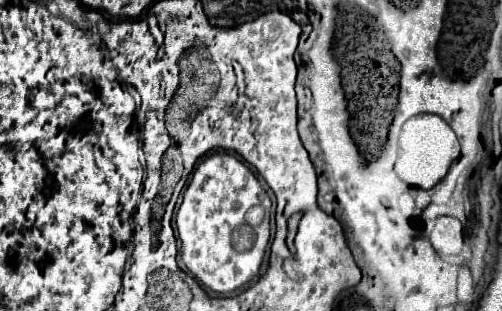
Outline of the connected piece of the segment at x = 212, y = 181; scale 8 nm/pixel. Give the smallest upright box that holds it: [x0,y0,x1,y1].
[176,151,272,293]

